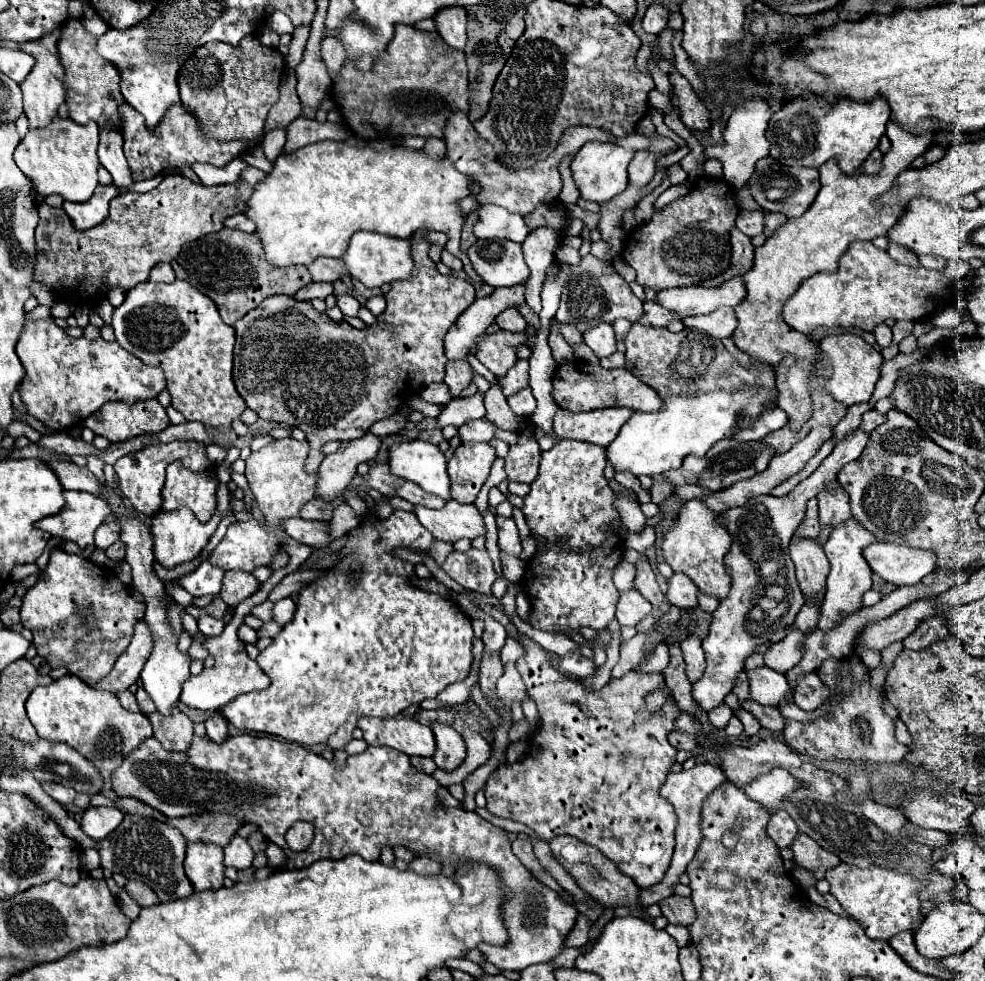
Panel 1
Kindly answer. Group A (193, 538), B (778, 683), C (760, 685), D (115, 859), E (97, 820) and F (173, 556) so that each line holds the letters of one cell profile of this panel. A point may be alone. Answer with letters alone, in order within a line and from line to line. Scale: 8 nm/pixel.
A F
B C
D
E

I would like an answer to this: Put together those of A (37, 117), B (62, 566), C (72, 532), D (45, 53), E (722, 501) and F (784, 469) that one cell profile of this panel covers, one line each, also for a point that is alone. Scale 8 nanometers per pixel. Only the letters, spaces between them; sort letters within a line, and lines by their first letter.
A D
B
C
E F

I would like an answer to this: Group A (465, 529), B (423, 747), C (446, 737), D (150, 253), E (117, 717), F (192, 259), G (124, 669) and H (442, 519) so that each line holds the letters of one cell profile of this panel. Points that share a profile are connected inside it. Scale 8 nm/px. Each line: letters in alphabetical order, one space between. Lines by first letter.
A H
B
C
D
E
F
G

